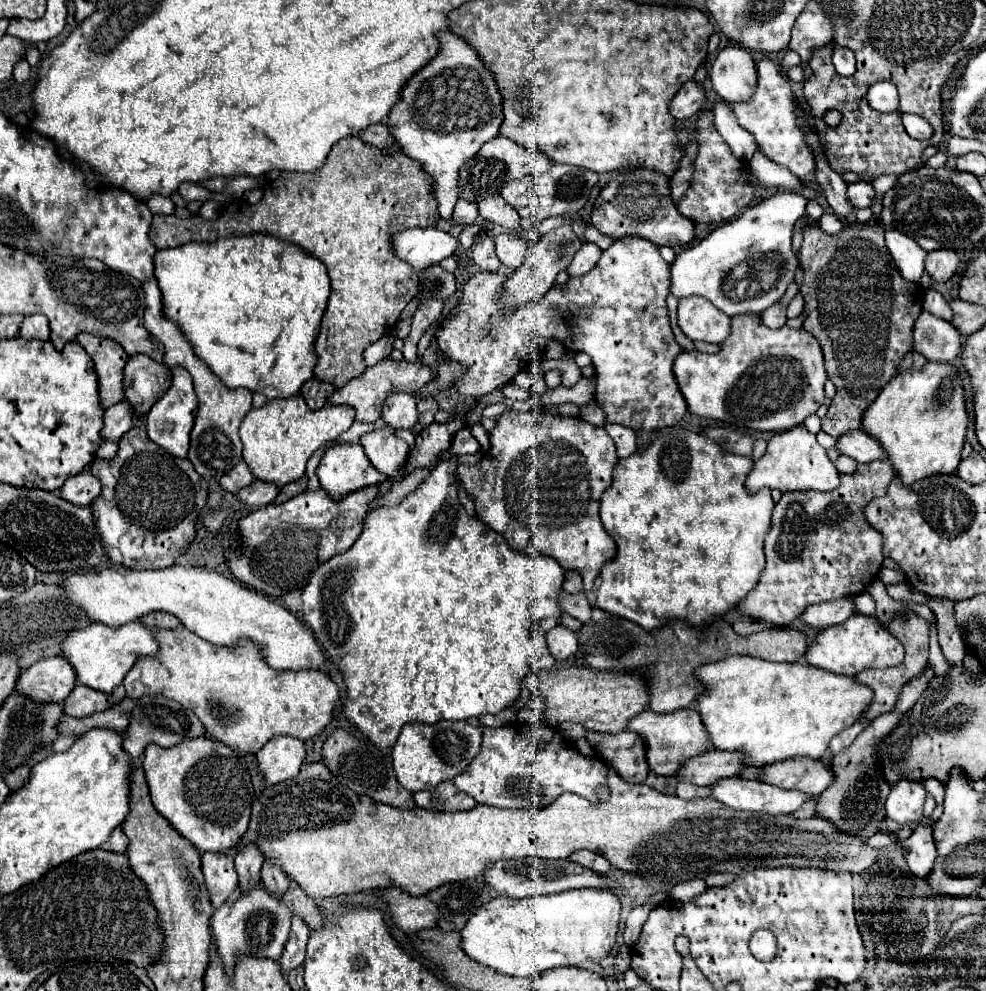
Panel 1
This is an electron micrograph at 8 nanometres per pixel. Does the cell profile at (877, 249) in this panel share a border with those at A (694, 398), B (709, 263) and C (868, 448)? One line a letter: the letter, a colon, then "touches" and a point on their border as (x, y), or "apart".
A: touches (820, 349)
B: touches (799, 260)
C: touches (848, 431)

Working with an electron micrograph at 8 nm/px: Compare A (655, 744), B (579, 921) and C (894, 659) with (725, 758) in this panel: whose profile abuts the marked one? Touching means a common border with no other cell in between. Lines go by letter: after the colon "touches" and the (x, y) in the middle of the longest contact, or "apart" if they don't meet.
A: touches (691, 758)
B: apart
C: apart

